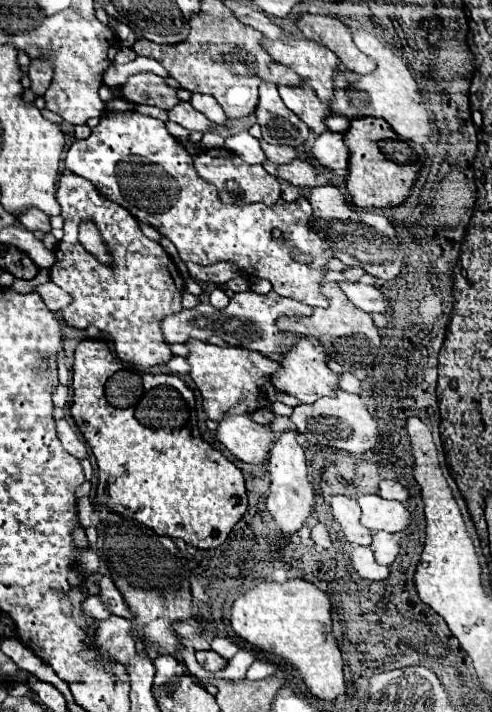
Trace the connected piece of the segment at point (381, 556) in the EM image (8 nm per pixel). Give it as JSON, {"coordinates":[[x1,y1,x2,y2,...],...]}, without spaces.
{"coordinates":[[376,532,372,536,372,544,370,544,374,556,376,556,376,562,378,564,392,564,398,550,400,550,400,542,398,542,398,536,396,534,388,534,388,532]]}

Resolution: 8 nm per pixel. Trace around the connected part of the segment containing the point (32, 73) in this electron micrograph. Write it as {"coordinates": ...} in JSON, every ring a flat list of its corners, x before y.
{"coordinates":[[32,60,30,68,28,68,28,78,30,78,30,90,34,94,42,96,46,92,46,88,50,86,52,66,44,60]]}

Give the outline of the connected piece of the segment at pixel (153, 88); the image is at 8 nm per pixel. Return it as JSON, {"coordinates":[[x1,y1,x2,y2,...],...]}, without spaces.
{"coordinates":[[148,72,130,76,120,92,126,100,130,100,134,104,150,104,150,106,158,106,162,110,168,110,180,102,174,88,166,86,160,76,148,74]]}

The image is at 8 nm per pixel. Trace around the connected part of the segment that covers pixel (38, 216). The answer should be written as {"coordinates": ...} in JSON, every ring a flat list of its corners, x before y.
{"coordinates":[[36,208,24,212,24,216,18,216,18,220,20,220,22,226,28,228,30,232,42,232,42,234,48,234,48,232,52,230,52,228,50,228,50,218,48,218,44,212,36,210]]}

